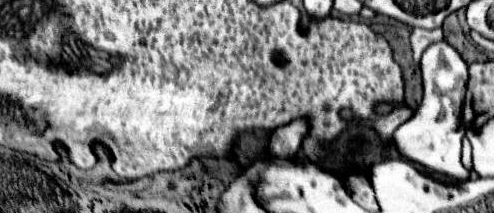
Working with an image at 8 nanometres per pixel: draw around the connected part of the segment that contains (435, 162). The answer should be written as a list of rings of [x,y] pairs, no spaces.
[[[435,42],[421,56],[421,72],[423,72],[423,102],[421,106],[417,106],[415,114],[395,130],[393,134],[395,148],[403,158],[431,172],[443,174],[455,182],[469,180],[469,170],[461,164],[461,138],[465,136],[461,112],[469,80],[467,62],[459,58],[459,52],[447,42]]]

